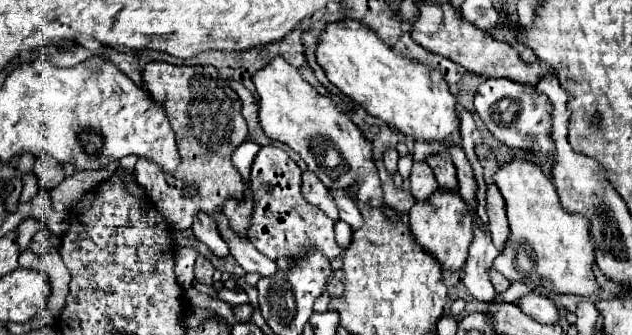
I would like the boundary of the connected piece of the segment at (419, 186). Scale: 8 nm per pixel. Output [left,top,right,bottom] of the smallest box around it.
[409,163,439,201]

